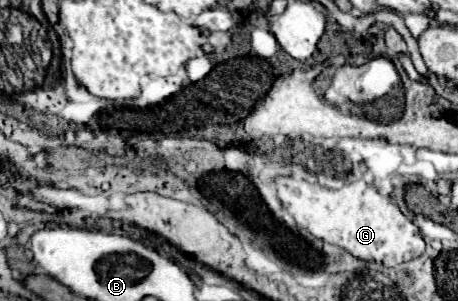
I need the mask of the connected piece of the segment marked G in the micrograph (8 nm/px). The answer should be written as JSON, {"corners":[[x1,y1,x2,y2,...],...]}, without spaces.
{"corners":[[289,175,277,177,275,185,279,203,289,211,299,227,325,243,343,247,359,259,379,261,385,267,393,267,415,259,425,251,425,241,421,235,417,235,417,225,413,225,413,221,399,211,391,195,383,195,365,179,351,181,341,189,329,189]]}

